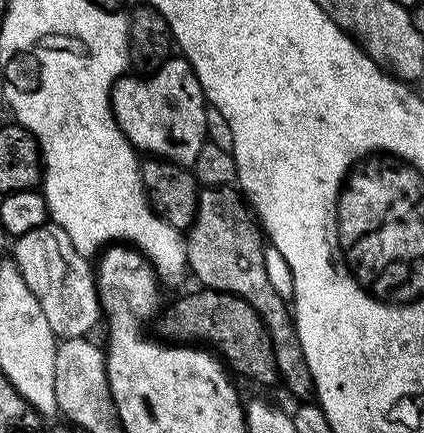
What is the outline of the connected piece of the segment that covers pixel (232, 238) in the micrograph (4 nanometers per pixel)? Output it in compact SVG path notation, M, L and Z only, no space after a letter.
M234 187L199 190L194 224L185 232L184 238L189 274L195 275L202 287L239 295L248 301L248 305L252 305L252 309L256 309L272 337L281 386L286 386L298 398L296 400L309 400L314 395L312 373L302 356L291 308L268 281L268 273L264 270L264 232L248 210L247 200Z

